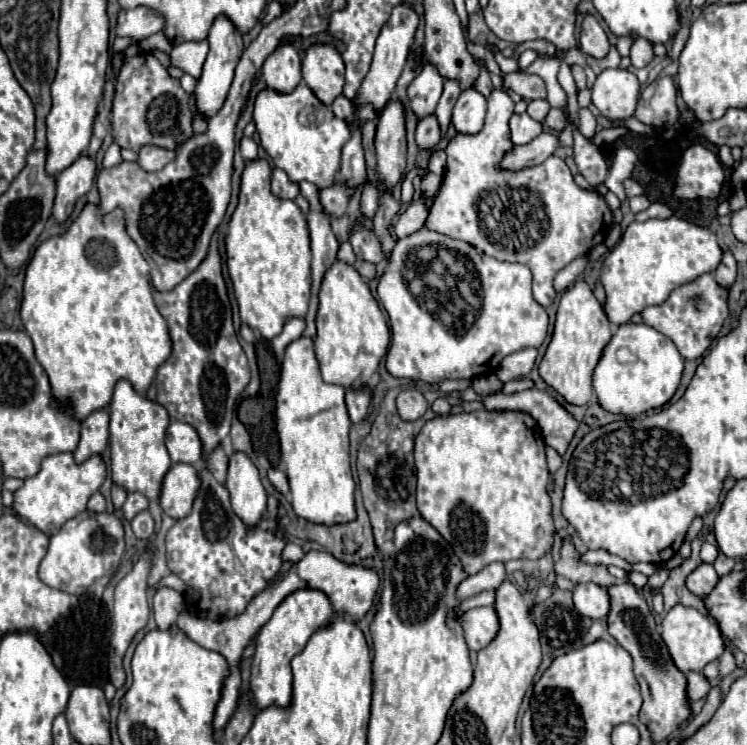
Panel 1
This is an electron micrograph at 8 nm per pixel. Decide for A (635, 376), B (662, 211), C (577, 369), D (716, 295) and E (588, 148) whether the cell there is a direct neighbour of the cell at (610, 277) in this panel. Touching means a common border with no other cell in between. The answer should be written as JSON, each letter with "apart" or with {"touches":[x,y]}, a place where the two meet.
{"A":{"touches":[623,323]},"B":{"touches":[652,218]},"C":{"touches":[607,317]},"D":{"touches":[673,289]},"E":"apart"}

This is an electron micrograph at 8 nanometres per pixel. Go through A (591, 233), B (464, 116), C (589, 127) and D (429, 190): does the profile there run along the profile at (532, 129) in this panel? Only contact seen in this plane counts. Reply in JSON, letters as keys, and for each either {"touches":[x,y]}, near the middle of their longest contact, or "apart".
{"A":{"touches":[509,130]},"B":"apart","C":"apart","D":"apart"}

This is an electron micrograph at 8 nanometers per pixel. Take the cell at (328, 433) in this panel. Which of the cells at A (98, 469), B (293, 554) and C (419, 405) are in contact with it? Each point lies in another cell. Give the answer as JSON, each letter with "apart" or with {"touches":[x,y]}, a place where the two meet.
{"A":"apart","B":"apart","C":"apart"}

